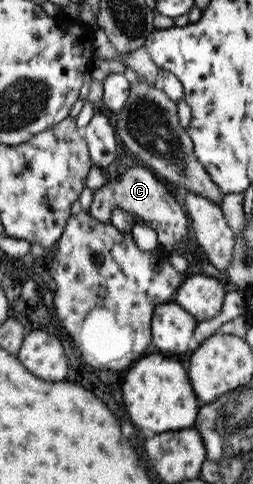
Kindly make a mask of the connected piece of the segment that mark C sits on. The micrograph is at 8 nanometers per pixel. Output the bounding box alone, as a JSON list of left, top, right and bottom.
[88,167,192,254]

